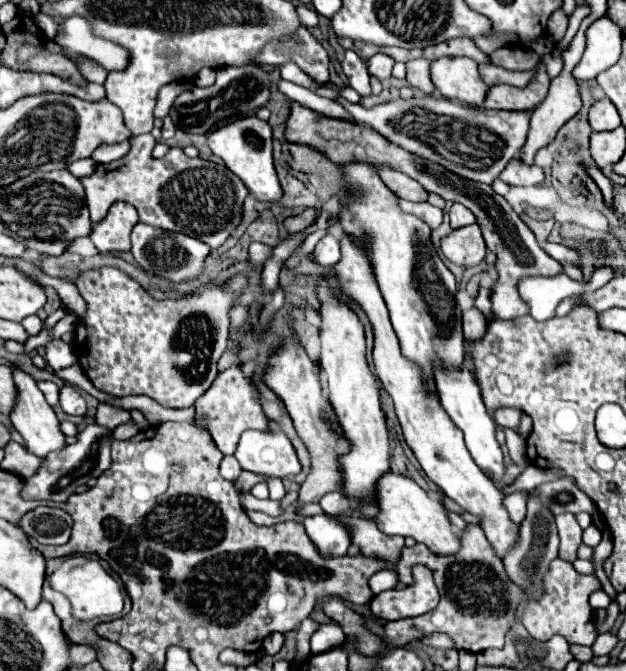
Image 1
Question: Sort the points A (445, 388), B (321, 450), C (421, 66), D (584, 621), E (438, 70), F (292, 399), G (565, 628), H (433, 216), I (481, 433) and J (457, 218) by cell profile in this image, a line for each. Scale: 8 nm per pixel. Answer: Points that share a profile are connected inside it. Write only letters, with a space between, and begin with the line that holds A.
A I
B F
C
D G
E
H
J

